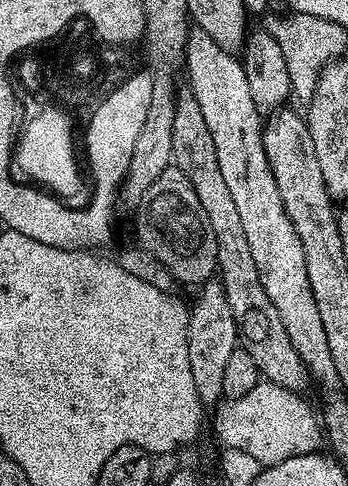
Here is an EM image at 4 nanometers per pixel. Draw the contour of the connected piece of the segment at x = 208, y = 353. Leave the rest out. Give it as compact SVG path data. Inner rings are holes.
M212 280L206 283L198 294L199 299L190 303L187 315L189 369L193 371L193 384L197 384L201 401L205 404L215 404L224 397L225 367L229 365L229 356L233 356L237 349L239 333L222 282Z

